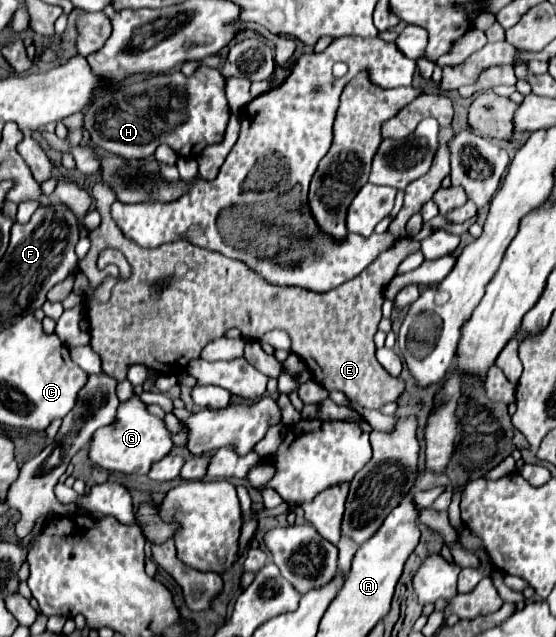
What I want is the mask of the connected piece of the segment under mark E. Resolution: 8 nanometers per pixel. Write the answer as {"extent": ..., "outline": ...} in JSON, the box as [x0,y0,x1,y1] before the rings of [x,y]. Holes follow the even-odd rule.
{"extent":[80,182,420,410],"outline":[[[98,182],[92,188],[92,198],[94,198],[96,210],[102,216],[102,222],[96,230],[92,230],[88,234],[92,246],[86,254],[86,258],[80,262],[80,270],[88,276],[92,286],[100,284],[106,278],[106,274],[112,274],[112,268],[98,270],[98,266],[96,266],[98,254],[106,248],[120,250],[132,266],[132,276],[126,282],[118,282],[114,286],[112,298],[106,304],[100,304],[94,300],[88,300],[88,304],[86,304],[86,314],[90,318],[90,348],[102,358],[102,370],[106,374],[114,376],[116,380],[124,380],[128,364],[144,364],[146,368],[152,368],[160,374],[178,374],[178,372],[186,370],[190,360],[200,356],[202,348],[208,342],[222,338],[230,328],[238,328],[244,336],[248,336],[252,340],[258,340],[266,332],[280,328],[290,334],[292,350],[306,362],[314,380],[320,382],[326,390],[344,392],[352,402],[360,404],[362,408],[374,408],[374,410],[378,410],[386,402],[394,402],[402,394],[404,382],[400,378],[392,378],[390,374],[386,374],[374,356],[374,352],[376,352],[374,334],[376,334],[378,322],[382,318],[384,288],[394,278],[400,262],[406,256],[420,250],[418,240],[414,240],[410,236],[396,240],[360,276],[352,278],[350,282],[346,282],[330,292],[318,294],[318,292],[312,292],[312,290],[300,288],[300,286],[268,284],[256,272],[252,272],[250,266],[246,266],[244,262],[230,260],[218,252],[198,248],[186,240],[176,240],[176,242],[164,244],[162,248],[144,250],[144,248],[136,246],[134,242],[130,242],[128,238],[124,238],[124,234],[120,232],[120,228],[114,224],[114,220],[110,216],[110,204],[116,202],[116,192],[112,192],[112,188],[108,184]],[[164,280],[168,280],[168,284],[164,284],[160,290],[156,290],[156,284],[164,282]]]}

